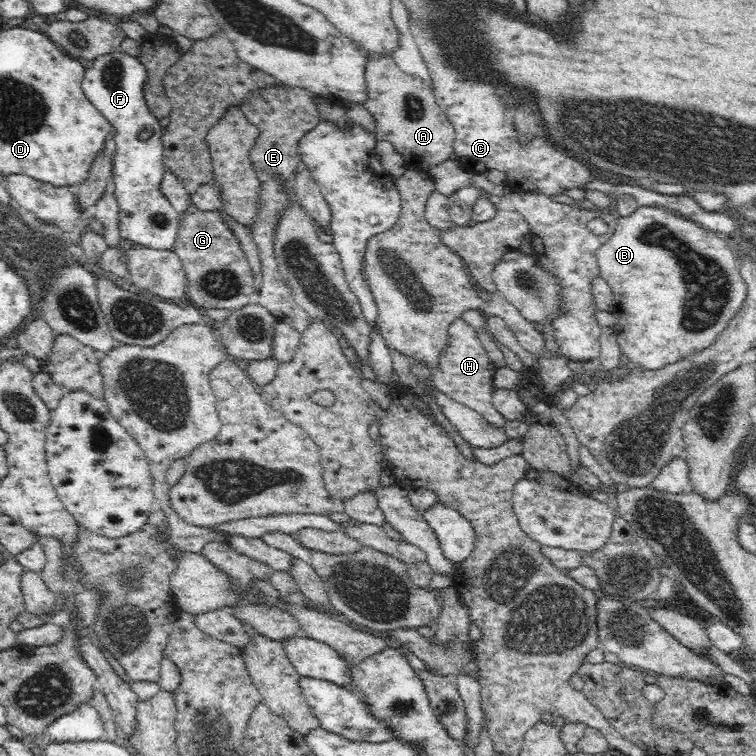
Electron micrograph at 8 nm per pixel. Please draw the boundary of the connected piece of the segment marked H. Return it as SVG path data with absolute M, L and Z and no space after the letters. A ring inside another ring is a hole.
M461 317L455 319L447 332L448 346L440 356L439 367L433 378L433 385L459 403L465 404L478 414L485 416L490 424L505 429L509 420L496 409L494 401L492 401L494 400L494 392L498 388L491 386L491 376L499 366L490 359L490 355L482 346L478 335L470 327L470 324L462 320Z

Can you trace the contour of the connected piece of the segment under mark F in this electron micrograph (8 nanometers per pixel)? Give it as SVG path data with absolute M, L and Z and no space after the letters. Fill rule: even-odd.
M120 49L117 54L103 55L95 61L94 66L85 73L82 88L100 115L116 128L118 150L116 150L116 166L113 166L113 160L111 160L111 174L116 174L116 198L118 198L118 204L122 208L122 212L120 212L122 238L151 249L174 251L180 213L175 211L172 203L162 195L160 189L165 173L163 166L164 145L161 139L163 127L160 124L160 119L151 113L148 103L143 98L144 82L147 78L148 73L146 68L139 63L139 58L129 56ZM145 126L150 126L154 130L154 135L149 141L140 141L138 140L138 133Z

